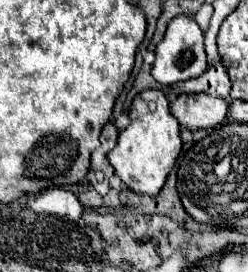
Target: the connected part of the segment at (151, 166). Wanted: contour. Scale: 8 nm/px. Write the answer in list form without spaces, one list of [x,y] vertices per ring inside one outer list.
[[[160,89],[138,93],[132,101],[128,117],[130,117],[130,125],[124,131],[120,131],[116,147],[108,151],[106,157],[114,167],[114,173],[122,179],[122,183],[130,191],[138,195],[156,197],[182,151],[180,125],[172,117],[168,109],[168,101]]]

